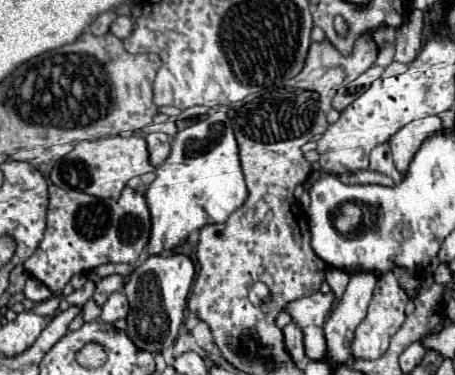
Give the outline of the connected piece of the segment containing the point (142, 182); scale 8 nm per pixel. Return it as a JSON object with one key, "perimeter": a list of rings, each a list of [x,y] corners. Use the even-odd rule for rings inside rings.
{"perimeter":[[[150,172],[150,174],[144,174],[144,176],[136,176],[136,178],[132,178],[130,182],[128,182],[128,186],[130,188],[134,188],[136,192],[146,192],[146,188],[148,188],[148,184],[152,182],[156,178],[156,174],[154,172]]]}

